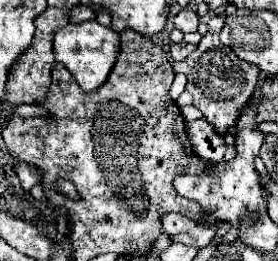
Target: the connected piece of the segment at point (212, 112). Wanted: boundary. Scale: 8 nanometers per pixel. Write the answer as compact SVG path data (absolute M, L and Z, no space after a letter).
M208 29L198 47L180 63L172 63L174 73L184 73L188 77L186 89L194 97L194 107L204 113L204 119L212 123L218 135L228 135L228 129L236 125L242 107L248 103L256 81L258 81L258 67L238 59L230 47L222 45L218 39L220 29Z

